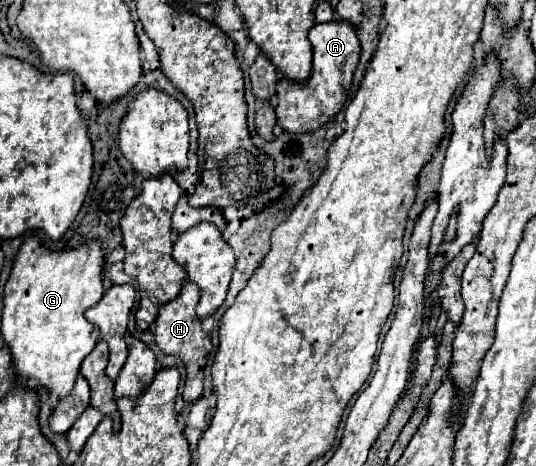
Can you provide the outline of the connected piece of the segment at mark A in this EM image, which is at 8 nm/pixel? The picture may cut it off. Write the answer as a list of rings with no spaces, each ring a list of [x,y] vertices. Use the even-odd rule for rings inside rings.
[[[349,21],[317,23],[309,31],[309,41],[313,45],[313,71],[309,83],[299,85],[285,79],[277,83],[277,123],[293,135],[317,131],[341,111],[361,55],[361,43]]]

